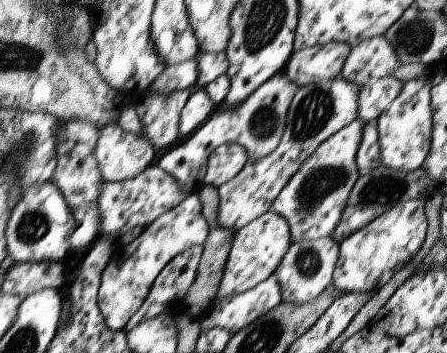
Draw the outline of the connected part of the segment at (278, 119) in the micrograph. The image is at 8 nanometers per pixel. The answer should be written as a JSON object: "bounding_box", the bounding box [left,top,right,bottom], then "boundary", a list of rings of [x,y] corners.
{"bounding_box":[157,72,298,192],"boundary":[[[284,72],[275,74],[259,86],[245,102],[231,109],[217,109],[205,123],[190,135],[181,145],[169,149],[158,159],[157,166],[172,175],[184,192],[199,191],[205,184],[206,169],[211,153],[227,142],[242,144],[246,148],[249,161],[265,158],[278,149],[285,131],[287,112],[298,84],[289,80]]]}

